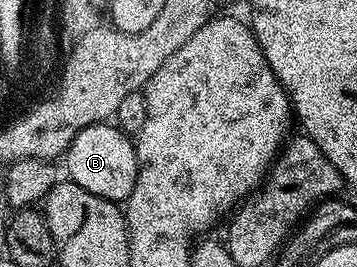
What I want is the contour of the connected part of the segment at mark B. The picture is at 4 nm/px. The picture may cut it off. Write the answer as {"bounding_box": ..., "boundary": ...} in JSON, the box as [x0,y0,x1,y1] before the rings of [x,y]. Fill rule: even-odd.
{"bounding_box":[63,123,137,202],"boundary":[[[116,123],[92,124],[75,134],[74,140],[63,155],[63,162],[72,183],[83,186],[83,190],[91,190],[91,194],[99,198],[124,202],[128,200],[135,186],[137,145],[134,137],[121,131]]]}

